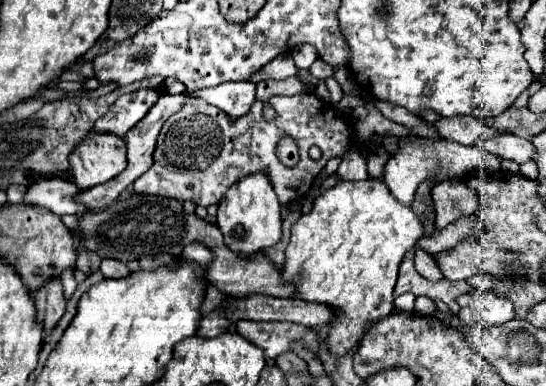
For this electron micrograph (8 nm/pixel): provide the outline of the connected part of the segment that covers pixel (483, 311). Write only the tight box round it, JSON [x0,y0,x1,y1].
[470,290,514,326]

